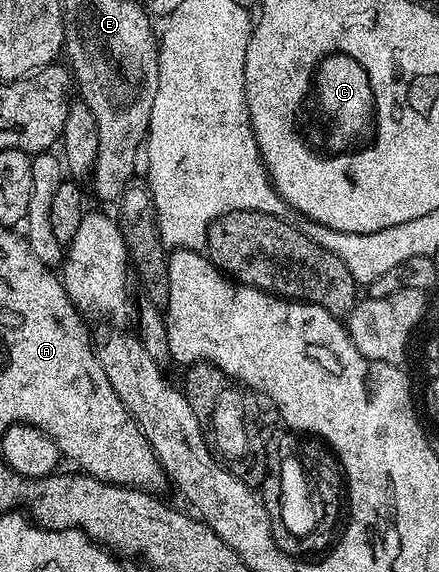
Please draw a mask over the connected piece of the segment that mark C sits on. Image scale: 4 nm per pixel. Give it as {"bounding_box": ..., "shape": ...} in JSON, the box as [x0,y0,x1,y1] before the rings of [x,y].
{"bounding_box":[313,54,375,148],"shape":[[[335,54],[319,64],[313,79],[313,92],[322,112],[331,124],[331,140],[337,148],[352,145],[357,138],[372,129],[375,97],[368,73],[347,54]]]}

